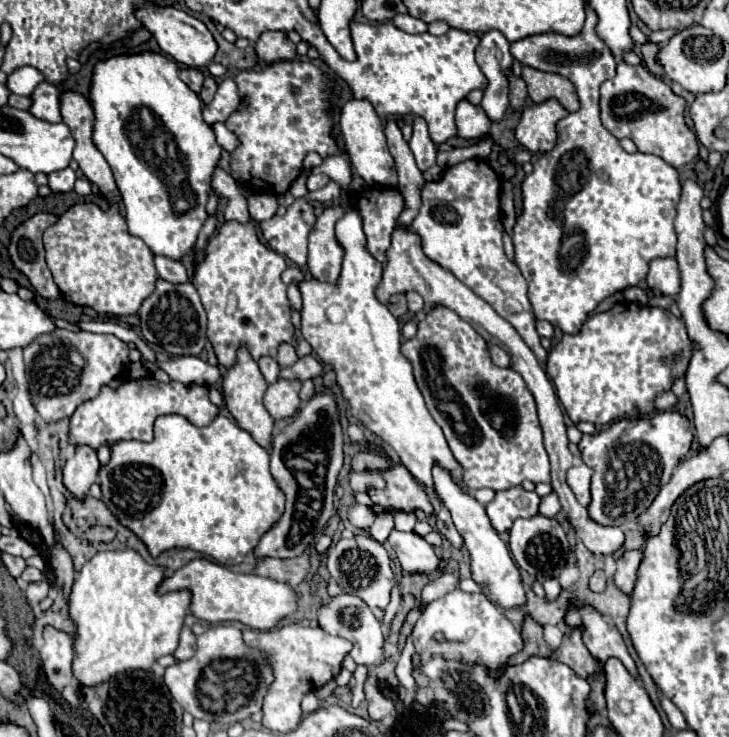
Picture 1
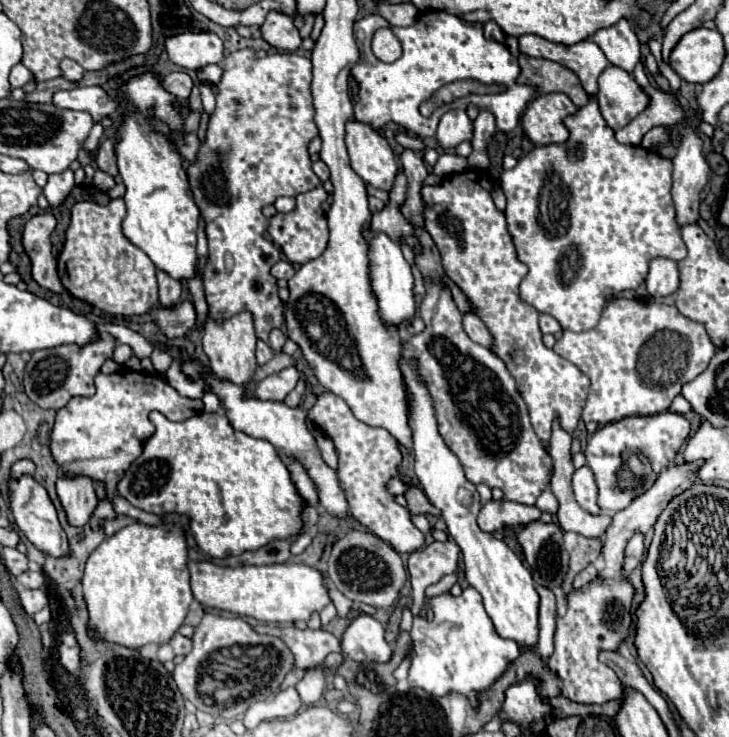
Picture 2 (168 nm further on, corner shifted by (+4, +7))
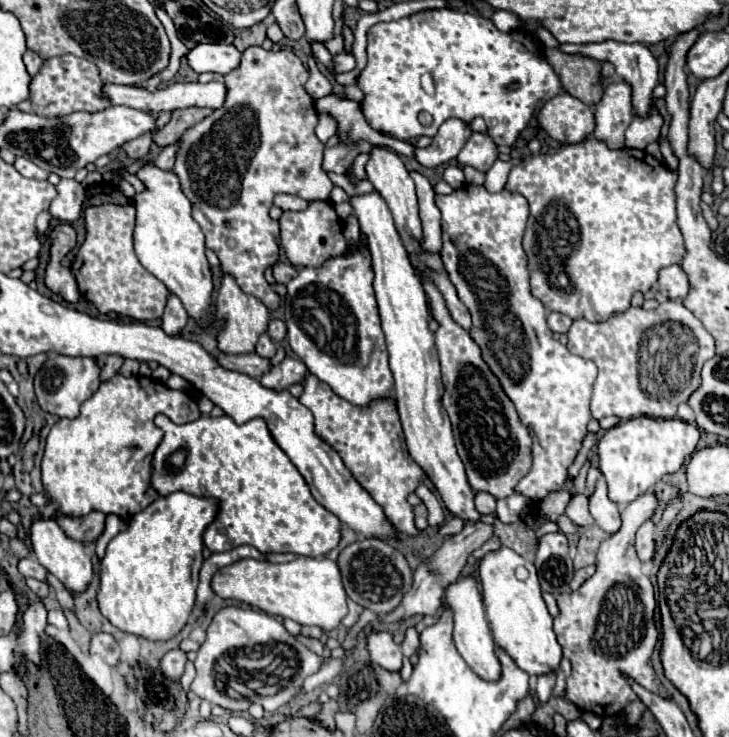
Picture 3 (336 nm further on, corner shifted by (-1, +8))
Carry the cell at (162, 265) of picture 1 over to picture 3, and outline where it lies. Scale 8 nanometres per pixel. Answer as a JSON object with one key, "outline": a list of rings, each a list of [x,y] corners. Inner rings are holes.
{"outline":[[[170,296],[162,316],[162,330],[168,336],[178,336],[186,326],[186,322],[188,322],[188,316],[186,316],[186,310],[182,308],[182,302],[176,296]]]}

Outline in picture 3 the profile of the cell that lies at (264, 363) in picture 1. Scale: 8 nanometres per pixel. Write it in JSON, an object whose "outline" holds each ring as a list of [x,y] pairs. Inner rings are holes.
{"outline":[[[262,334],[258,338],[258,344],[256,344],[256,354],[260,354],[262,358],[272,358],[276,354],[276,344],[270,340],[268,334]]]}

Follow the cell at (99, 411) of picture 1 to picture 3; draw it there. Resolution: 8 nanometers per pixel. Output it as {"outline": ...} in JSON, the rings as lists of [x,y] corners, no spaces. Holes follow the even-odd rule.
{"outline":[[[116,374],[110,382],[100,384],[100,388],[82,402],[78,418],[58,420],[46,438],[46,450],[42,458],[42,484],[48,496],[48,504],[40,510],[42,518],[56,520],[58,512],[70,518],[80,518],[92,510],[100,510],[104,514],[116,514],[126,520],[156,500],[158,492],[150,482],[152,456],[162,440],[160,428],[154,426],[156,414],[166,414],[175,424],[192,422],[202,416],[196,400],[182,390],[170,390],[162,382],[150,380],[146,376],[126,378]]]}

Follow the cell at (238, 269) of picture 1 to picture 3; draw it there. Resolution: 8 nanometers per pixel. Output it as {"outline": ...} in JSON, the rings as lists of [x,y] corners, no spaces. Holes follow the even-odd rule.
{"outline":[[[252,46],[242,54],[242,64],[224,76],[228,88],[224,106],[214,110],[196,126],[184,130],[178,140],[180,146],[176,152],[174,172],[180,180],[182,192],[192,202],[192,218],[206,234],[206,248],[218,254],[222,272],[230,272],[238,286],[246,294],[260,298],[268,310],[276,310],[280,302],[278,294],[264,278],[264,270],[278,260],[280,228],[278,222],[268,216],[272,198],[278,192],[286,192],[302,196],[304,200],[326,200],[334,186],[328,174],[322,170],[324,144],[314,134],[318,114],[314,100],[304,90],[308,76],[308,70],[302,66],[294,52],[268,52],[264,48]],[[228,240],[234,240],[236,244],[230,248]]]}

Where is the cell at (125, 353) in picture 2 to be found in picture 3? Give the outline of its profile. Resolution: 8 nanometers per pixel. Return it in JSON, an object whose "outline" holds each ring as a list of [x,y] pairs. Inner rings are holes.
{"outline":[[[108,356],[104,368],[100,370],[100,382],[108,382],[108,380],[110,380],[118,370],[120,370],[122,362],[124,362],[122,356]]]}

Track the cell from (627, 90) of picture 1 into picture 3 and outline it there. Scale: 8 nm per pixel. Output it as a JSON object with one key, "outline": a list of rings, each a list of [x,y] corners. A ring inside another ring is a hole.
{"outline":[[[620,81],[606,86],[604,98],[596,104],[594,116],[594,138],[602,140],[612,150],[624,148],[624,130],[634,118],[630,108],[630,88],[626,88],[626,82]]]}

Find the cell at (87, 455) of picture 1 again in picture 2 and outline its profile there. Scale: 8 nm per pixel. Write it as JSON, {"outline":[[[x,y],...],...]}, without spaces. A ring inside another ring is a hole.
{"outline":[[[59,475],[57,495],[69,517],[69,523],[75,527],[83,527],[97,505],[93,481],[85,475]]]}

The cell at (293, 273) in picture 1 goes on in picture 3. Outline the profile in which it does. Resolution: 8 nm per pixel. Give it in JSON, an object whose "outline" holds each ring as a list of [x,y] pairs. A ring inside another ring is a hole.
{"outline":[[[274,264],[274,280],[280,284],[288,284],[296,274],[296,268],[290,264]]]}

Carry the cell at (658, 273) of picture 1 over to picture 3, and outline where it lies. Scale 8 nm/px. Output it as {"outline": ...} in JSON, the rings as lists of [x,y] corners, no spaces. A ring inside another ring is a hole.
{"outline":[[[668,266],[660,270],[658,278],[658,290],[670,300],[684,298],[688,294],[688,278],[680,266]]]}

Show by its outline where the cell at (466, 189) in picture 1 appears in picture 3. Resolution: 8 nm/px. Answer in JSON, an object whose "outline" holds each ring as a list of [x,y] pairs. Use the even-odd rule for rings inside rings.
{"outline":[[[466,184],[448,196],[436,194],[436,206],[442,212],[444,246],[440,250],[440,256],[446,264],[446,272],[452,284],[458,290],[460,300],[472,314],[472,328],[468,330],[468,334],[480,346],[484,362],[500,380],[504,394],[510,398],[520,416],[520,422],[538,438],[540,448],[546,452],[546,456],[532,458],[530,472],[514,488],[516,494],[522,494],[528,500],[536,502],[532,514],[538,514],[538,502],[544,500],[550,492],[558,492],[564,488],[568,480],[568,468],[578,456],[582,440],[588,434],[586,426],[592,420],[590,398],[592,384],[596,380],[596,364],[592,360],[572,354],[566,346],[562,346],[562,342],[554,340],[552,330],[546,324],[548,312],[542,302],[530,292],[526,254],[522,250],[522,236],[530,212],[528,202],[522,194],[508,190],[490,194],[484,186]]]}

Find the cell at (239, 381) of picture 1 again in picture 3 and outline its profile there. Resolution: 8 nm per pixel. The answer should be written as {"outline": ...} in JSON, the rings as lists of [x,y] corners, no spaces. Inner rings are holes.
{"outline":[[[224,274],[220,290],[218,290],[218,298],[216,298],[216,308],[218,308],[218,312],[222,312],[222,316],[226,316],[226,328],[222,328],[222,332],[218,332],[218,336],[216,336],[218,348],[226,354],[254,352],[258,336],[266,332],[268,322],[270,322],[270,312],[264,306],[264,302],[260,302],[256,296],[244,294],[240,290],[240,286],[236,284],[236,280],[230,274]]]}

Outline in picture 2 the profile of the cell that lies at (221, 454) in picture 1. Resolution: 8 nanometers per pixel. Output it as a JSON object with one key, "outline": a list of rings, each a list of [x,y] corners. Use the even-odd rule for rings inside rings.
{"outline":[[[219,409],[213,413],[197,413],[187,421],[169,421],[163,413],[153,411],[149,415],[155,425],[155,433],[143,443],[143,453],[129,465],[129,469],[117,481],[117,495],[129,501],[133,507],[155,515],[177,513],[189,519],[189,531],[195,537],[199,549],[213,559],[241,555],[249,549],[299,533],[301,529],[301,497],[291,485],[291,477],[275,447],[265,439],[249,437],[233,429],[227,415]]]}

